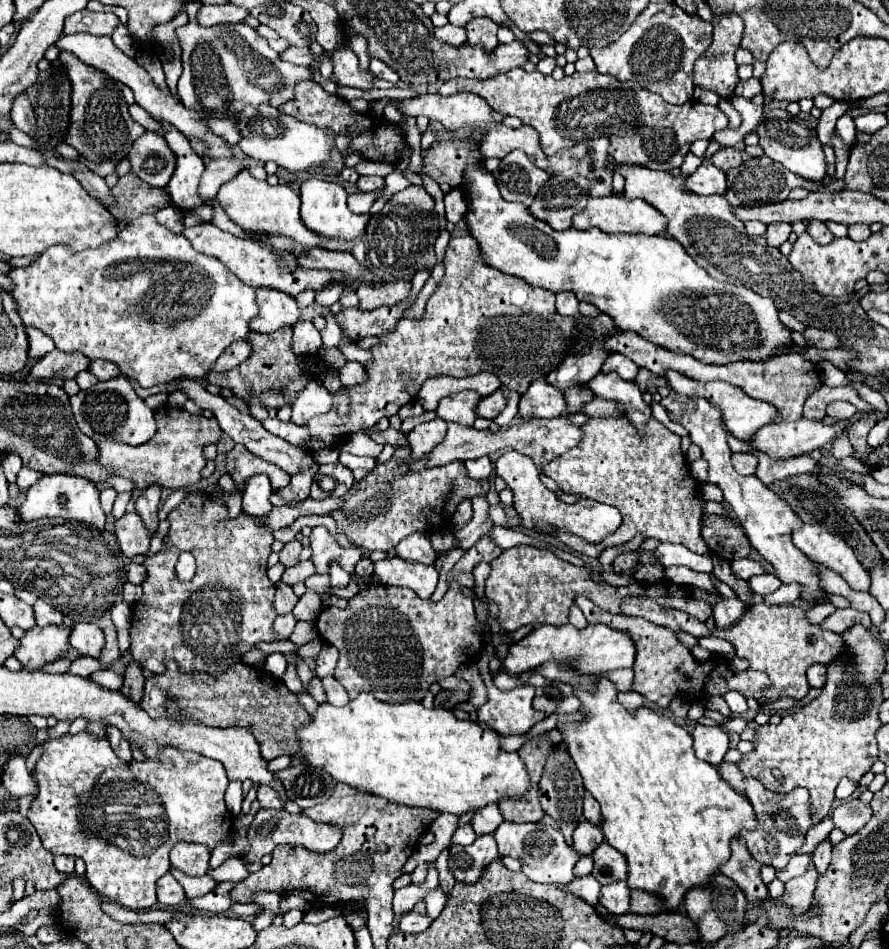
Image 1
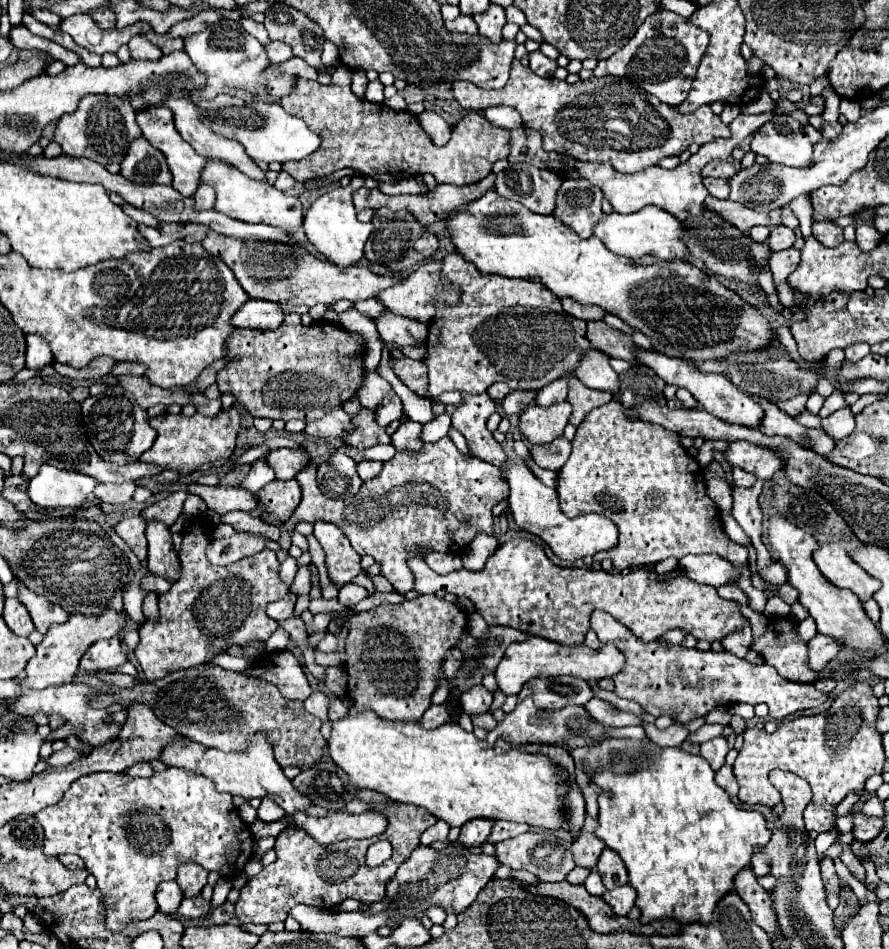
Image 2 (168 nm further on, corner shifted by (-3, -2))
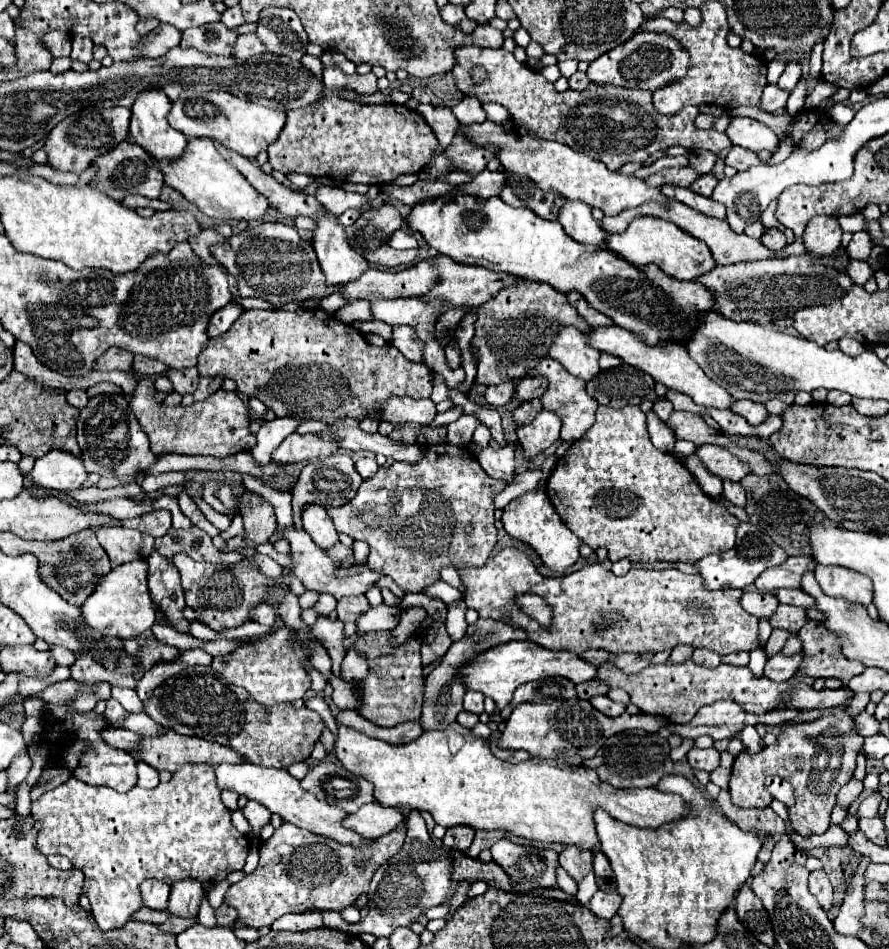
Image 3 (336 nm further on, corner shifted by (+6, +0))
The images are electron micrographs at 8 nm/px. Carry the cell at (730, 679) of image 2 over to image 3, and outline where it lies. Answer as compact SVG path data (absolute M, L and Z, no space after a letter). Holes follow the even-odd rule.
M693 658L681 664L675 664L675 662L651 664L639 674L625 674L617 666L611 666L611 662L603 662L597 678L605 682L609 688L623 688L631 696L631 702L637 708L641 708L641 712L665 716L675 724L687 724L701 706L713 704L717 700L733 700L751 714L767 714L767 710L779 710L783 706L791 706L791 710L841 706L849 698L845 688L817 692L805 682L793 682L793 680L775 682L775 680L769 680L767 676L755 676L747 666L719 664L717 668L707 668L707 666L695 664Z

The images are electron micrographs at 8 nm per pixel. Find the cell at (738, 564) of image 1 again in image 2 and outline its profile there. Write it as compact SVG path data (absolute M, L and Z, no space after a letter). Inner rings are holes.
M774 562L774 564L770 564L770 566L764 570L764 578L766 578L768 582L780 586L780 584L786 584L786 582L788 582L788 570L784 568L784 564Z

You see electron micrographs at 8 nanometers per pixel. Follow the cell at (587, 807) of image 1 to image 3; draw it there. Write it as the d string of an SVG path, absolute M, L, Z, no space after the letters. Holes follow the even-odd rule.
M627 730L621 734L615 734L609 738L609 742L599 750L599 754L595 754L595 758L589 758L583 762L583 766L593 768L599 776L601 782L611 784L613 788L621 788L621 790L631 790L631 788L649 788L655 786L657 780L663 774L671 774L673 770L673 760L669 758L669 744L665 738L661 738L659 734L649 734L645 730Z

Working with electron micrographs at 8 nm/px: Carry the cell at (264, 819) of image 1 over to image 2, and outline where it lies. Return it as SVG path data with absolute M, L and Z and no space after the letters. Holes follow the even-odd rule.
M304 812L296 816L288 816L288 824L296 828L304 828L314 840L320 844L332 844L346 838L374 838L380 836L388 820L382 812L364 812L364 814L348 814L348 812L336 812L328 814L324 818L312 818Z

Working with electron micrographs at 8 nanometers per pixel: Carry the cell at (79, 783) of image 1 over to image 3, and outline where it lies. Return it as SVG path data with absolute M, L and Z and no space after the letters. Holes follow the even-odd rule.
M209 764L181 766L169 782L161 782L151 790L135 786L125 794L107 786L89 786L71 776L65 784L31 802L31 816L41 824L37 848L47 856L67 856L73 868L79 868L85 874L83 890L91 902L91 914L101 930L117 930L119 926L125 926L143 906L139 892L139 884L143 880L157 878L167 884L181 878L221 882L229 872L241 870L249 854L249 838L231 824L231 810L227 810L221 802L221 792L215 786L213 766Z

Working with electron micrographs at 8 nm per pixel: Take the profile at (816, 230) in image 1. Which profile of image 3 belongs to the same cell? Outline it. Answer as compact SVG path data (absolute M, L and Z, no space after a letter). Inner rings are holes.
M815 216L805 228L803 242L811 254L833 254L841 246L841 226L835 216Z

